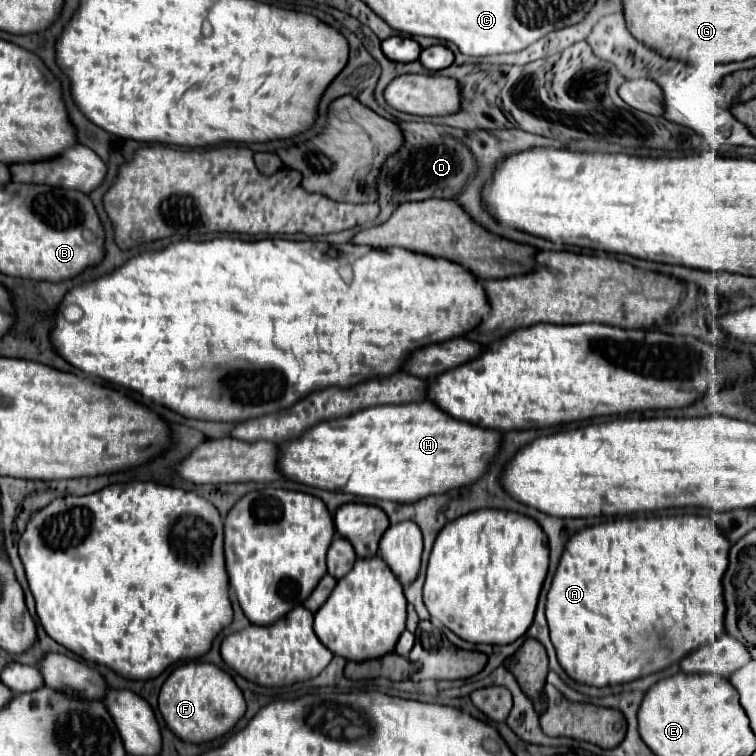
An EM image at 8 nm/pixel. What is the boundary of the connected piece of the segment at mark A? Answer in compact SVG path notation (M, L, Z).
M674 515L674 517L620 517L627 519L614 519L586 527L580 533L576 533L560 559L558 571L554 575L552 587L548 591L548 601L546 601L546 619L550 625L550 637L558 653L558 661L562 663L562 669L578 683L594 685L594 687L606 687L606 685L618 685L618 683L628 683L640 677L646 677L650 673L662 671L670 667L674 661L680 661L684 655L690 651L712 643L722 631L724 631L724 615L726 615L726 605L724 605L724 587L722 587L722 577L728 569L728 551L730 543L728 539L718 531L718 527L712 523L708 517L696 517L696 515Z

